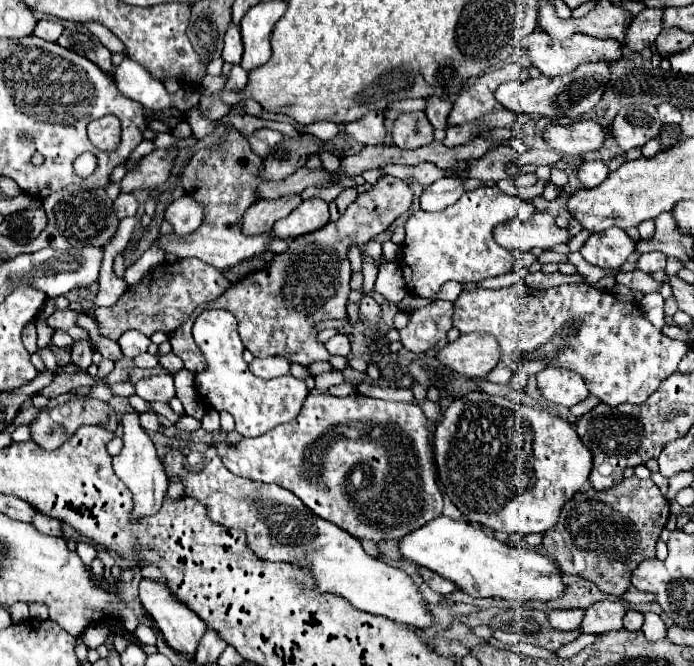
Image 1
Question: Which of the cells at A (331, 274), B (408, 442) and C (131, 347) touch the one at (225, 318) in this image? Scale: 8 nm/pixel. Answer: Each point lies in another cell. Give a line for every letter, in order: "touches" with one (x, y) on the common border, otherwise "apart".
A: touches (238, 328)
B: touches (281, 423)
C: apart

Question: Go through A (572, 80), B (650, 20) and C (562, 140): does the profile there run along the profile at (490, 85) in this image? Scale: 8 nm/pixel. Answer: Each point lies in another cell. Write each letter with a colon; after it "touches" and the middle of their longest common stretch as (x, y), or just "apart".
A: touches (502, 84)
B: apart
C: apart

